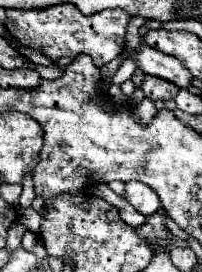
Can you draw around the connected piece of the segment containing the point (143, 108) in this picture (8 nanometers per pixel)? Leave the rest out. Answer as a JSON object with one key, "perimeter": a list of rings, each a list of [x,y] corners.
{"perimeter":[[[144,98],[140,102],[140,106],[132,106],[132,112],[138,116],[138,120],[142,120],[144,124],[148,124],[152,120],[152,116],[160,110],[160,108],[168,108],[168,110],[174,110],[176,102],[173,99],[166,100],[166,102],[152,102],[150,98]]]}

